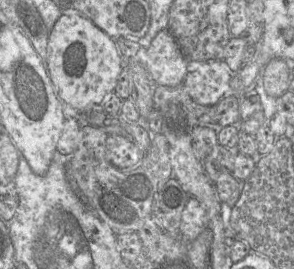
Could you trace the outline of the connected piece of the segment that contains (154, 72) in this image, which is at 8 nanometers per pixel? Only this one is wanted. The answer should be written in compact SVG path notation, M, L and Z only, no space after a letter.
M168 29L161 30L147 50L141 47L136 57L125 60L143 63L156 85L182 85L188 72L188 61Z

